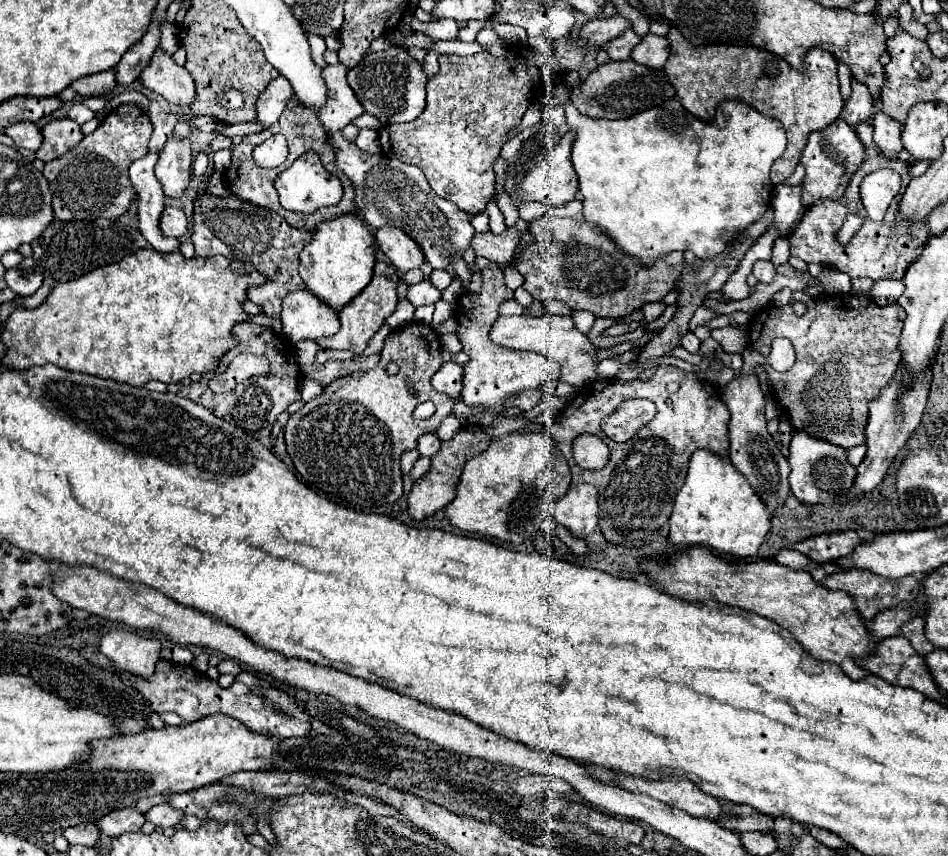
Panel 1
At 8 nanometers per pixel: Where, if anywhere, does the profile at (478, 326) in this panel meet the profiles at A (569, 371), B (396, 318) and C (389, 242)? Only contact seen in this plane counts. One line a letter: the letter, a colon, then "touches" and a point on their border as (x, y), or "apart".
A: touches (523, 350)
B: apart
C: apart

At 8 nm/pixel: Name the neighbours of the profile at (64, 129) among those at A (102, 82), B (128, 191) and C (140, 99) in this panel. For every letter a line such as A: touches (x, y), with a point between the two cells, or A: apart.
A: apart
B: touches (66, 152)
C: apart

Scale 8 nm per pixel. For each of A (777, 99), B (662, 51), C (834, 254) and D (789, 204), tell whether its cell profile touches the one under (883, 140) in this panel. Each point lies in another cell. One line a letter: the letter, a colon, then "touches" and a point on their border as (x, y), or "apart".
A: apart
B: apart
C: touches (885, 157)
D: apart

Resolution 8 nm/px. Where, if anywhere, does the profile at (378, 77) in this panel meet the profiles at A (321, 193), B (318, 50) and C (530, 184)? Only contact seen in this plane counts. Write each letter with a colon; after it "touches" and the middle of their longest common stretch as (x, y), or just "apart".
A: apart
B: apart
C: apart

